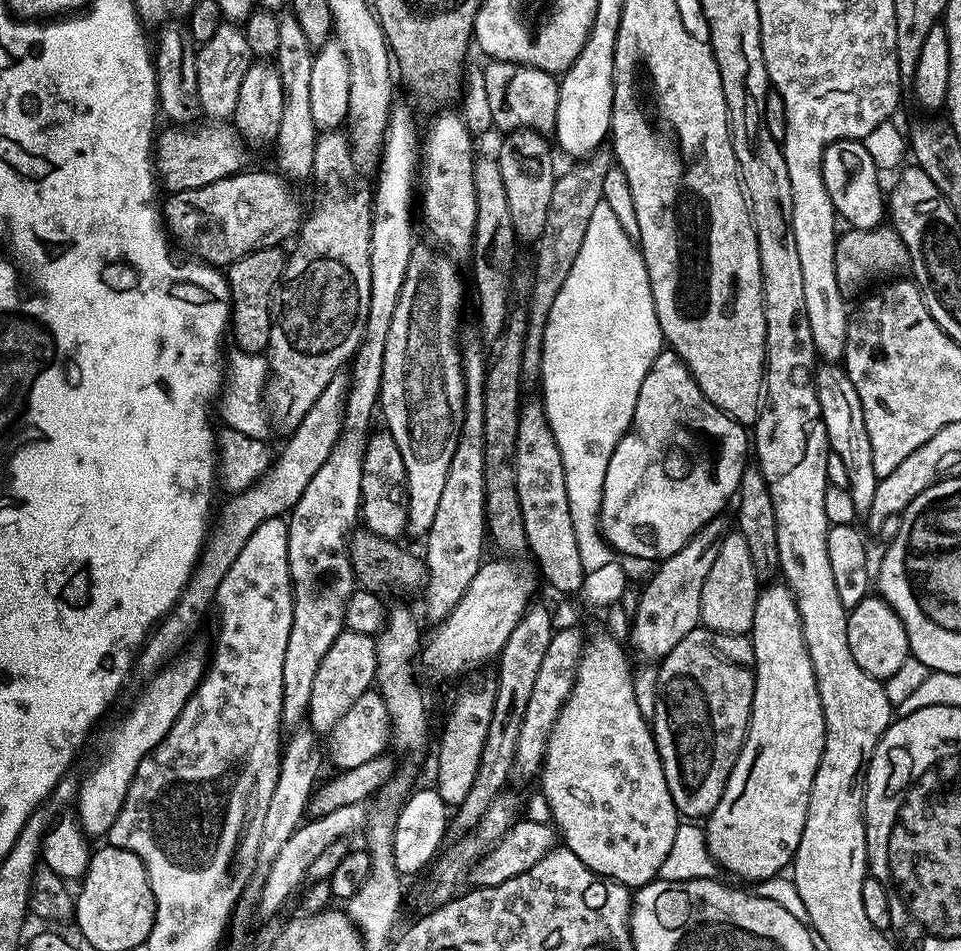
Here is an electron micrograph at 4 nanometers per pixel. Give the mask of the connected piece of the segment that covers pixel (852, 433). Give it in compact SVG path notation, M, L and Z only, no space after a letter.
M824 362L816 370L816 393L820 417L823 419L823 425L826 426L828 447L845 463L848 489L857 515L867 515L874 502L879 476L874 474L870 438L866 432L858 392L854 389L854 384L843 365L836 362Z

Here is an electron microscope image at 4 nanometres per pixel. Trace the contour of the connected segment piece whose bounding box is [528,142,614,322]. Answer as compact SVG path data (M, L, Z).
M603 143L599 147L595 149L591 153L589 157L585 157L580 163L580 164L572 169L570 169L568 172L564 173L564 171L557 177L557 180L554 184L554 189L553 193L550 196L550 205L549 209L546 214L546 224L543 227L543 234L540 236L540 238L536 242L536 247L538 247L538 250L536 252L536 262L534 264L534 278L532 280L532 292L530 294L530 306L528 306L528 312L529 315L533 318L536 319L538 318L537 321L543 322L547 320L548 318L548 312L550 306L553 305L554 298L557 296L558 290L562 288L562 283L566 282L566 276L570 274L570 269L572 266L574 266L574 260L578 256L579 250L582 248L582 241L586 236L586 229L588 225L590 224L590 219L591 215L594 214L594 209L596 206L598 206L600 203L603 203L603 194L602 194L602 185L603 185L603 179L606 178L606 173L608 169L612 168L614 166L614 157L612 154L612 147L609 143Z

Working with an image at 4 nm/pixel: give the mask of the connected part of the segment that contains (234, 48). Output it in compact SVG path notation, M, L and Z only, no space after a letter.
M221 22L218 30L205 44L196 48L197 86L200 111L209 121L228 122L232 120L238 106L238 90L246 70L254 63L250 42L246 42L243 27Z

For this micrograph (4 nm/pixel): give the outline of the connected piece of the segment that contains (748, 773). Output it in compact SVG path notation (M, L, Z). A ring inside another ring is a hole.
M772 582L759 589L756 597L756 609L754 610L754 622L752 623L750 639L752 649L756 655L756 685L754 686L754 702L752 703L752 721L749 722L748 732L744 735L744 745L740 747L738 758L730 770L730 778L722 790L722 798L718 798L718 806L714 806L714 810L706 817L704 837L708 843L710 854L723 871L725 868L726 871L733 872L734 875L741 876L744 880L759 882L771 876L781 875L791 865L792 859L796 857L798 842L802 838L802 830L806 826L806 814L808 813L808 803L810 802L810 794L814 786L814 774L818 770L820 759L822 758L822 750L824 749L824 715L822 714L822 702L818 698L818 686L814 678L810 654L806 650L806 642L800 629L798 606L787 584Z

